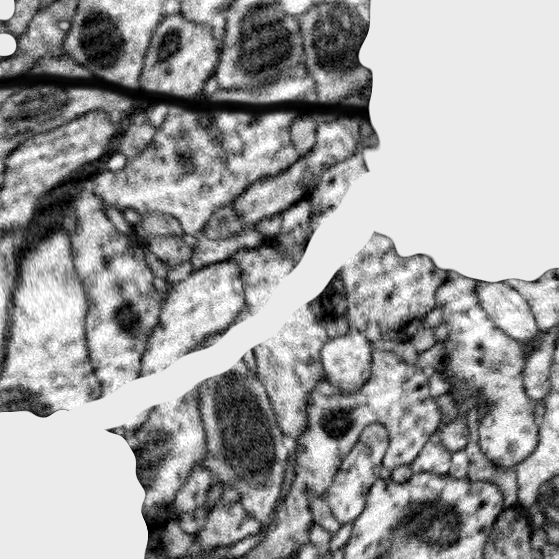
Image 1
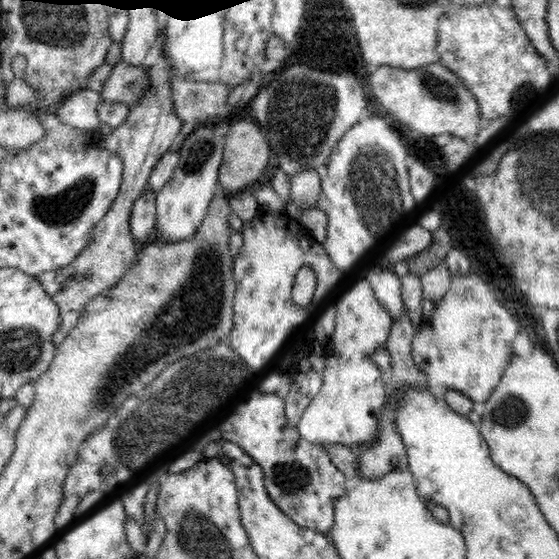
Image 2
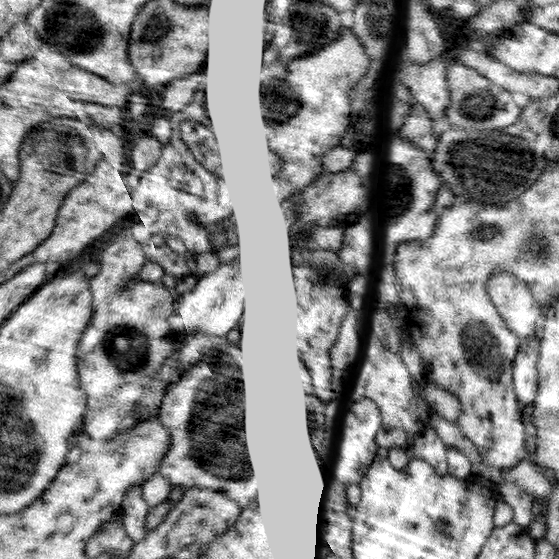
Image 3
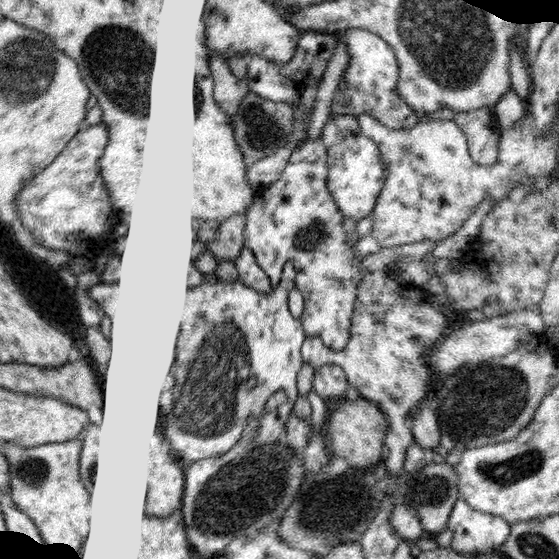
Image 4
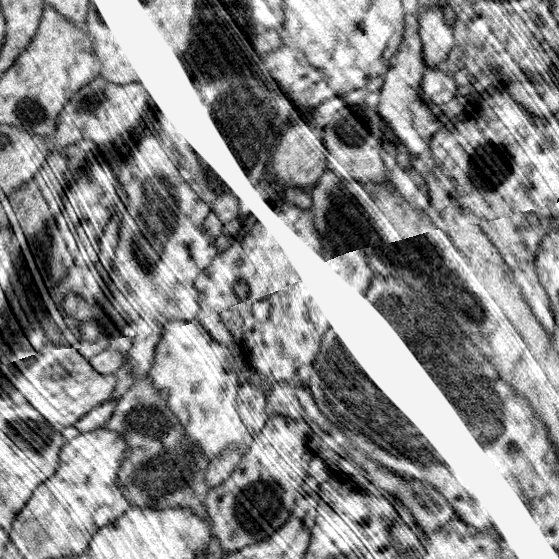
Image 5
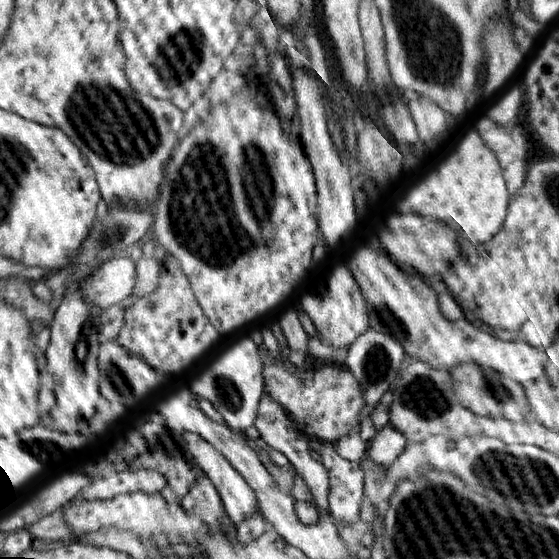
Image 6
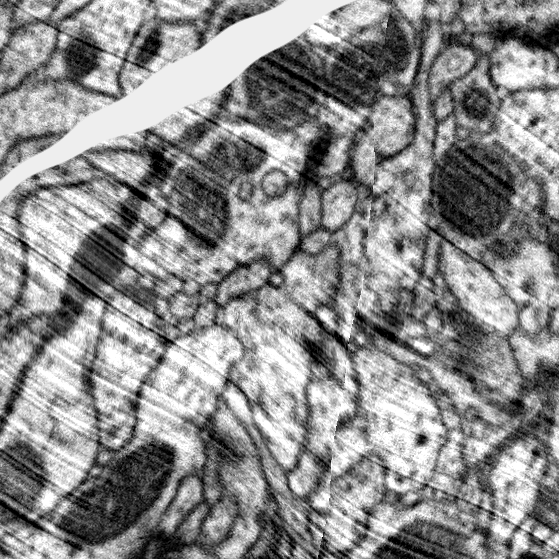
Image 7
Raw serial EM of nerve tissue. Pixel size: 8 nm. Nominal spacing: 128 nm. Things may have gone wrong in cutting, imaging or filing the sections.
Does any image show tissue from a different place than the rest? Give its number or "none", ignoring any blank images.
6

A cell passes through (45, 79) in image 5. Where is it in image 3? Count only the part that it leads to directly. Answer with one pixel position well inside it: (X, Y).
(86, 18)

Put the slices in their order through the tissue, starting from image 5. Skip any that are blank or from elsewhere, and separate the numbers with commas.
5, 2, 4, 7, 1, 3

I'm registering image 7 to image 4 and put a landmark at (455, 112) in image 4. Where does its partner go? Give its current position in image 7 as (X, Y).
(415, 502)

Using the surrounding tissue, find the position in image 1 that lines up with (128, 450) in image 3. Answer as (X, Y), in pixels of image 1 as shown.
(158, 449)

